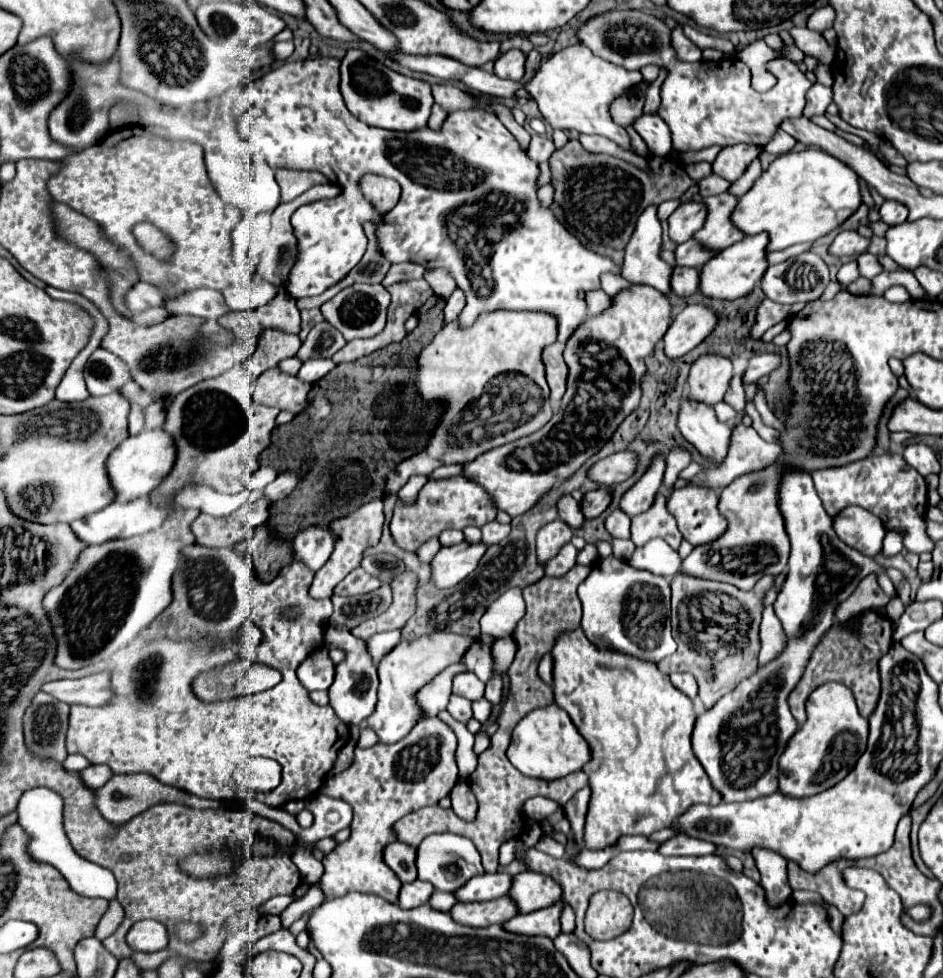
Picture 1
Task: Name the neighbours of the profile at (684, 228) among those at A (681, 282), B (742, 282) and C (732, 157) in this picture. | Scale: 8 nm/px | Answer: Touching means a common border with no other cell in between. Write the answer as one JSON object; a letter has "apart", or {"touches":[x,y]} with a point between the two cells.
{"A":"apart","B":"apart","C":"apart"}

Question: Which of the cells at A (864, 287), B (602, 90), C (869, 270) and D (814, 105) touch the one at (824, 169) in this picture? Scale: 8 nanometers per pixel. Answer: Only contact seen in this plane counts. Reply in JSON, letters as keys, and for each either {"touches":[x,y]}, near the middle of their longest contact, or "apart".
{"A":"apart","B":"apart","C":"apart","D":"apart"}

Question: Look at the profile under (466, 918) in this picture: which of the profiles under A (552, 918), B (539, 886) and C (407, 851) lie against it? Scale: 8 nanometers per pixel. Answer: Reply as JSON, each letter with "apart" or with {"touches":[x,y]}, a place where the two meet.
{"A":{"touches":[511,918]},"B":{"touches":[515,901]},"C":"apart"}

